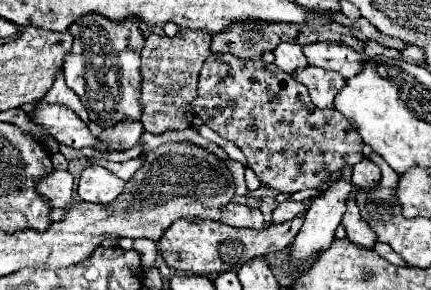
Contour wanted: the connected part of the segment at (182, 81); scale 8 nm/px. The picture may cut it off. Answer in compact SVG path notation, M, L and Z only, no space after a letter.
M181 29L175 37L149 35L141 51L143 75L143 117L145 131L161 135L165 131L181 131L191 127L195 111L191 101L197 97L197 79L205 59L211 55L211 35L207 31Z

